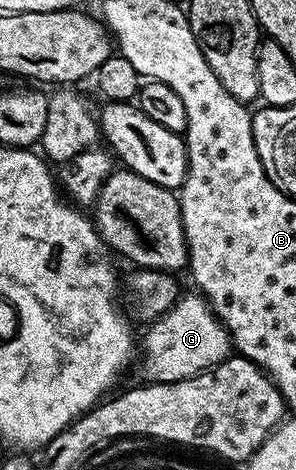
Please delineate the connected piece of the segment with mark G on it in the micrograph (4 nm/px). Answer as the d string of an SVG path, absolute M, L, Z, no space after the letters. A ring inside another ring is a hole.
M183 293L167 313L149 325L142 342L140 370L143 381L174 383L190 379L205 370L213 370L233 353L228 329L218 320L207 299L199 293L191 293Z

